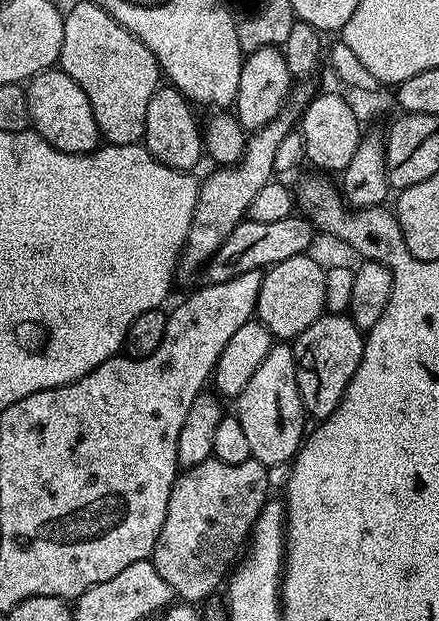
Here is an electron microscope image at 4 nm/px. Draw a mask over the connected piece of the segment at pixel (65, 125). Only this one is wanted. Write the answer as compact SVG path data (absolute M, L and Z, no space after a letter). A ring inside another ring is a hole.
M52 67L32 77L26 86L29 101L31 129L45 139L57 151L66 153L91 153L99 148L101 138L97 119L93 119L93 107L85 99L85 91L69 79L69 75L58 67Z

